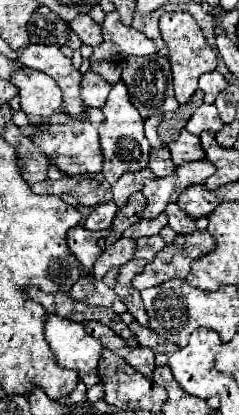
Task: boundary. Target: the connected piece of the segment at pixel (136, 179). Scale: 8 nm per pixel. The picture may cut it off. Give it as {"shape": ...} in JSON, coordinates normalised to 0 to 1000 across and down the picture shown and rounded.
{"shape":[[[586,410],[586,414],[519,419],[519,424],[469,448],[469,467],[477,467],[485,496],[510,501],[561,463],[586,463],[586,458],[603,453],[603,434],[619,434],[619,429],[653,429],[653,424],[636,424],[628,410]]]}

